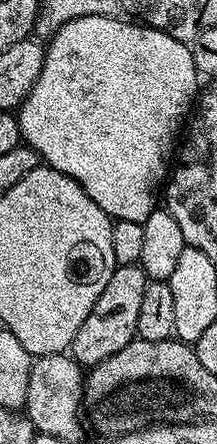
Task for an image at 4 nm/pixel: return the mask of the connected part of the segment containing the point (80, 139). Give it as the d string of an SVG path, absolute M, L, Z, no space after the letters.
M86 16L85 18L73 18L62 24L46 41L43 69L33 90L19 105L17 115L23 135L23 144L32 148L46 167L57 170L78 182L85 190L85 194L89 194L89 198L93 198L93 202L97 202L97 206L101 206L101 210L105 210L105 214L111 217L112 221L124 220L142 224L143 220L149 218L149 214L157 207L155 199L158 196L160 199L161 189L168 179L169 165L172 163L177 141L184 131L185 121L192 115L193 105L196 103L197 93L201 88L201 77L195 68L190 47L184 41L173 38L156 28L149 28L142 22L132 22L127 18L119 19L115 16Z

